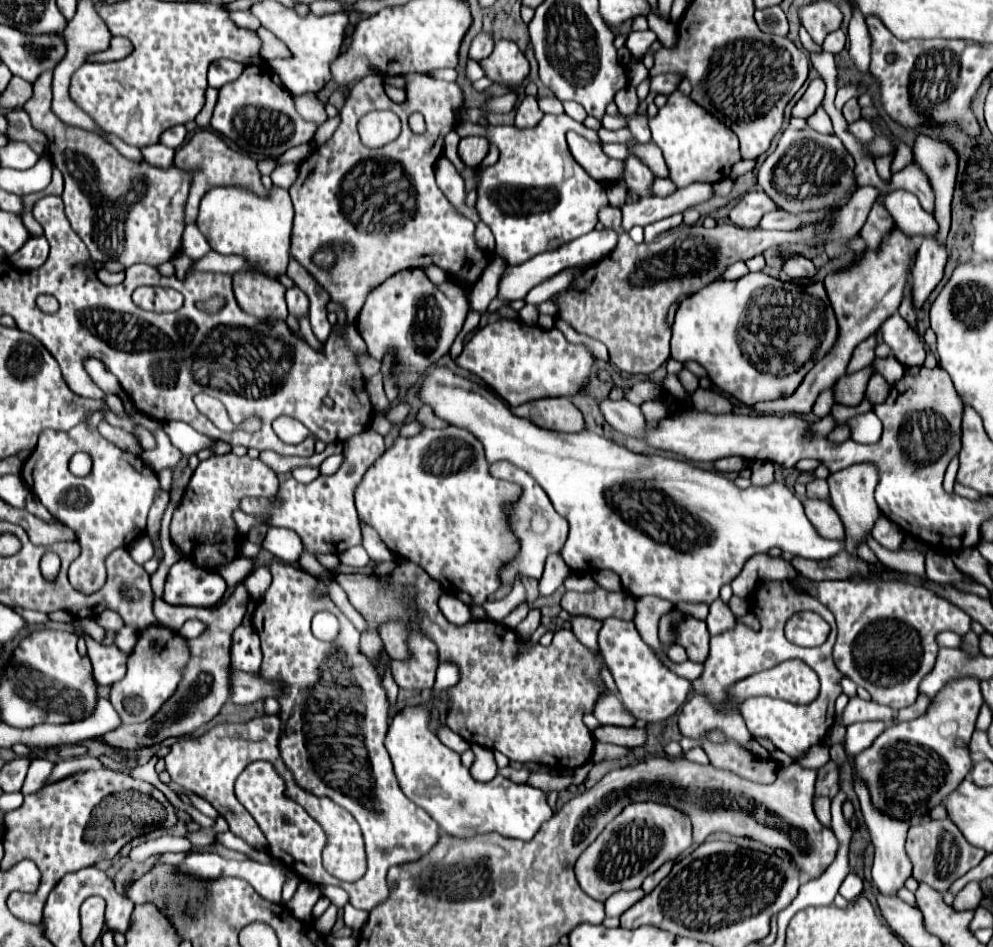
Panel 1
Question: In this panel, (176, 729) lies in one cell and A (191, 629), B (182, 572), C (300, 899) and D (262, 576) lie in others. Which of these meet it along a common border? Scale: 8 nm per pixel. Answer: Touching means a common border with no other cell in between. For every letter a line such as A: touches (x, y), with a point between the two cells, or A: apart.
A: touches (198, 620)
B: touches (189, 605)
C: apart
D: touches (246, 590)

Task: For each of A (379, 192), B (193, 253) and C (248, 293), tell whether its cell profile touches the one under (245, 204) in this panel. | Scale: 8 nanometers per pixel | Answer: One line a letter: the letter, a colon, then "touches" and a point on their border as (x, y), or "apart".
A: touches (293, 221)
B: touches (203, 236)
C: touches (265, 274)

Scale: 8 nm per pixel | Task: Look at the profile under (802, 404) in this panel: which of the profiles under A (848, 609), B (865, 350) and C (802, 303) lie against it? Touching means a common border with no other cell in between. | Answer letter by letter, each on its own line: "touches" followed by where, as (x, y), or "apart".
A: apart
B: touches (854, 349)
C: touches (817, 360)

